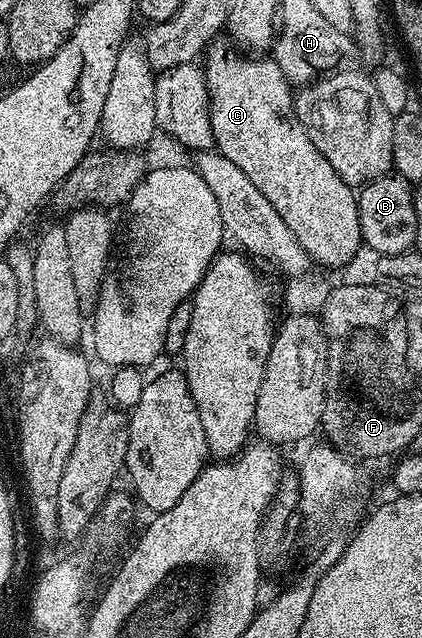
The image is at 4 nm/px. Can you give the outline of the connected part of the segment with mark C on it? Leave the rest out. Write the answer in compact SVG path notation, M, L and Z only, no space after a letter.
M213 42L205 52L205 60L207 59L207 63L205 62L205 74L207 76L207 92L211 97L211 120L213 121L215 147L219 154L229 157L229 161L233 161L233 165L237 165L237 169L241 169L241 173L245 173L245 177L249 177L249 181L253 181L253 185L257 185L261 189L261 193L265 193L265 197L269 197L269 205L273 205L273 209L277 209L277 213L281 213L281 221L285 221L285 225L289 225L293 237L297 237L297 241L301 241L301 247L309 253L316 264L321 263L325 267L345 266L358 253L359 247L361 251L361 248L364 246L363 238L361 237L361 221L359 220L359 200L352 184L346 183L337 173L337 169L333 169L333 165L329 165L329 161L325 161L325 157L321 157L317 145L313 145L313 141L309 141L309 133L305 133L301 121L295 115L292 84L288 83L285 76L283 76L274 58L246 57L243 55L239 57L237 55L239 53L236 50L233 50L230 46L227 48L221 42Z

